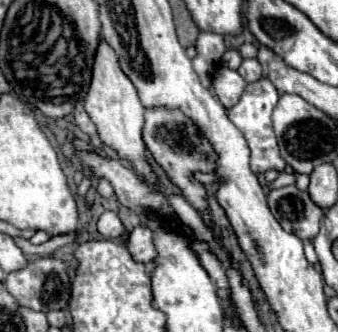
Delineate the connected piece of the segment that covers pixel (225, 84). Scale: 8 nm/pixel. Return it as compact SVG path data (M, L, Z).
M221 66L217 68L215 76L213 76L213 88L215 88L215 94L219 98L219 102L225 106L225 108L231 108L233 104L237 104L243 88L247 86L247 82L239 76L237 70L231 70L227 66Z

